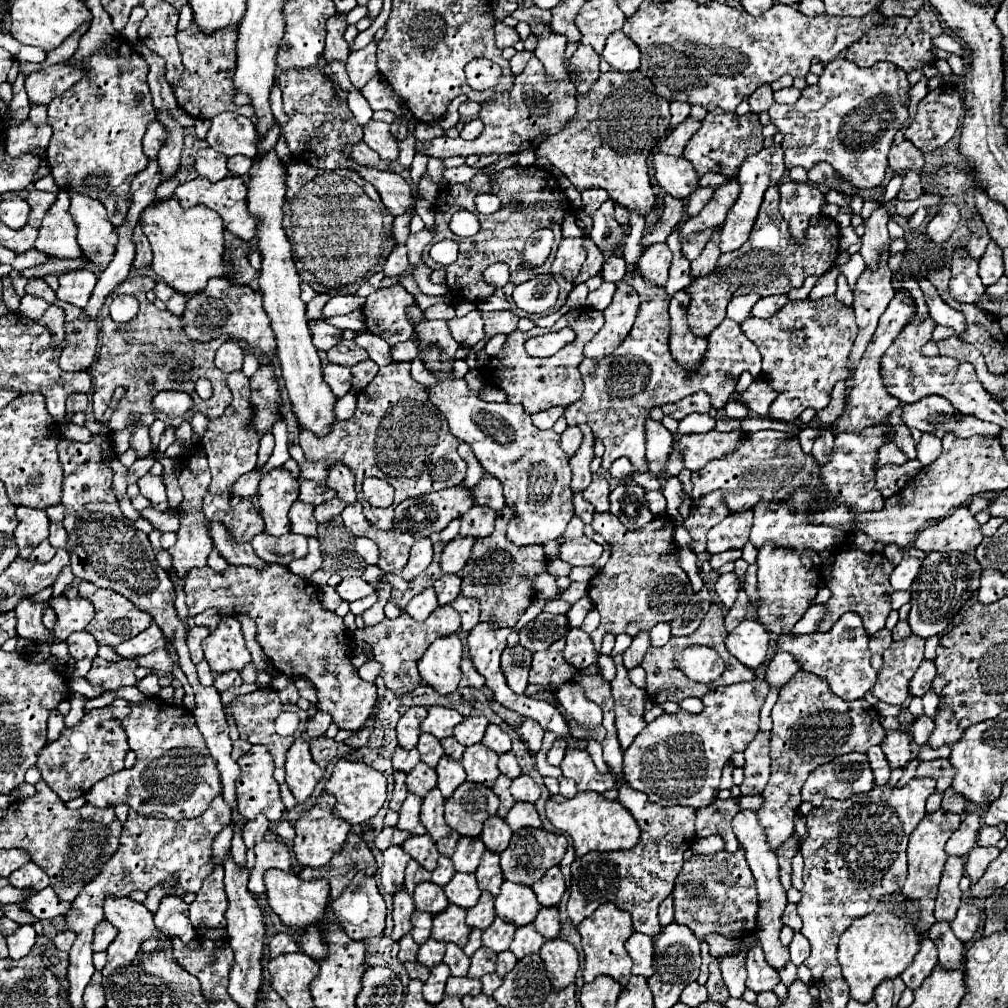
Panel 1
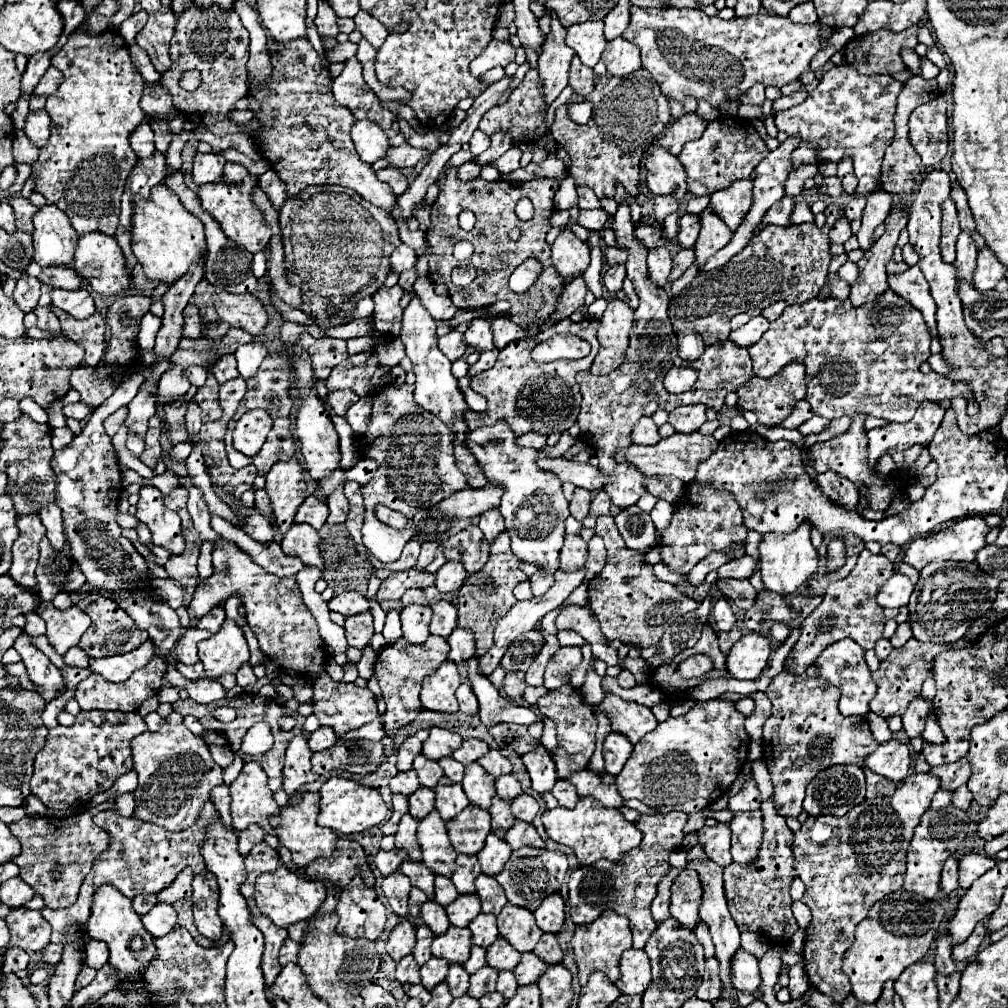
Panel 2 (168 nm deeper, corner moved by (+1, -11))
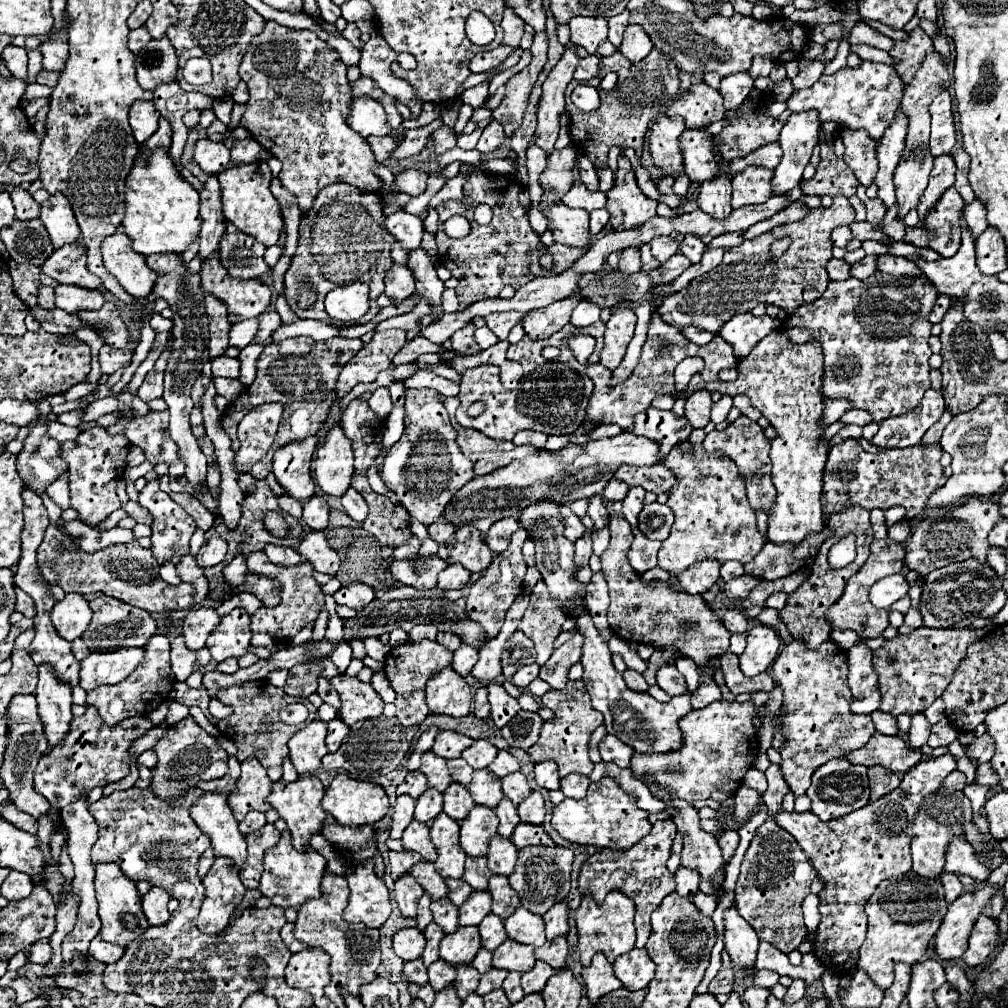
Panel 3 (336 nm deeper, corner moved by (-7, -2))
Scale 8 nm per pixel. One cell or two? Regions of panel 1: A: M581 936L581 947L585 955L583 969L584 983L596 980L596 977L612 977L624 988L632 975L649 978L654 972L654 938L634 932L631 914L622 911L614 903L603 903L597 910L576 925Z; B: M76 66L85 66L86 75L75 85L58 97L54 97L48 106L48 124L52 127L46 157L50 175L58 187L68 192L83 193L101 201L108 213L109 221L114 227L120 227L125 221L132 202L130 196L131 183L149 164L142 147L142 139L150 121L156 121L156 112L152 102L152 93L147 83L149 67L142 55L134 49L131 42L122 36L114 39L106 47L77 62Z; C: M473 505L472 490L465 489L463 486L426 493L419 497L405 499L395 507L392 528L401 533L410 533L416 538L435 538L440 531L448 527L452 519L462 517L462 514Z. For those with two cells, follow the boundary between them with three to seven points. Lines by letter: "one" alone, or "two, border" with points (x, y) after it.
A: two, border (634, 932), (624, 943), (624, 948), (632, 961), (630, 969), (632, 973)
B: one
C: one

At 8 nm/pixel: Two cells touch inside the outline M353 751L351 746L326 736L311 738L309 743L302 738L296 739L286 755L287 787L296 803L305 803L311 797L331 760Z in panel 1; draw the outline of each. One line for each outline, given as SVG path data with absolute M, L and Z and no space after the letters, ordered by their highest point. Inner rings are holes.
M326 736L311 738L309 748L313 761L324 770L335 757L343 758L343 756L354 751L351 746L347 746L341 742L338 743L333 738Z
M298 738L290 745L286 755L286 782L296 803L305 803L317 783L324 777L324 769L313 761L309 743Z

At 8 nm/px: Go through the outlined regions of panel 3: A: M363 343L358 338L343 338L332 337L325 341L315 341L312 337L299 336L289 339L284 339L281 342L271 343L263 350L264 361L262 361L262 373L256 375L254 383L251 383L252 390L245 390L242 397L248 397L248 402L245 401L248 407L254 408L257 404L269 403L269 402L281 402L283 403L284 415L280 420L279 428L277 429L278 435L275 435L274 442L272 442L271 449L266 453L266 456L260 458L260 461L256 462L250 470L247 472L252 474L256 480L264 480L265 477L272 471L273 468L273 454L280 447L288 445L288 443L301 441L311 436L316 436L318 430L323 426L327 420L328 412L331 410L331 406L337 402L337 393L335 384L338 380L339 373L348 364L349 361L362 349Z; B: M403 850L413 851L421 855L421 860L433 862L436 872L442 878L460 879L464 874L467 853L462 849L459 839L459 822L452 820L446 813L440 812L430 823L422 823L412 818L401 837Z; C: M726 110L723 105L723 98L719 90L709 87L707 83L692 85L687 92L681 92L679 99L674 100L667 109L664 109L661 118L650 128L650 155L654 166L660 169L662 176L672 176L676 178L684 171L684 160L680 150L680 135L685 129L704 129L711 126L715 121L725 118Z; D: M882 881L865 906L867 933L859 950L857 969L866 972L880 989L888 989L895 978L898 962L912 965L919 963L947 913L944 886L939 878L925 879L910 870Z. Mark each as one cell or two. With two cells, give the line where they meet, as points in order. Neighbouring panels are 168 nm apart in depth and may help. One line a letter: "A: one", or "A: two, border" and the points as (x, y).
A: one
B: two, border (429, 824), (429, 839), (436, 852), (433, 862)
C: two, border (663, 113), (670, 117), (680, 117), (687, 127)
D: one

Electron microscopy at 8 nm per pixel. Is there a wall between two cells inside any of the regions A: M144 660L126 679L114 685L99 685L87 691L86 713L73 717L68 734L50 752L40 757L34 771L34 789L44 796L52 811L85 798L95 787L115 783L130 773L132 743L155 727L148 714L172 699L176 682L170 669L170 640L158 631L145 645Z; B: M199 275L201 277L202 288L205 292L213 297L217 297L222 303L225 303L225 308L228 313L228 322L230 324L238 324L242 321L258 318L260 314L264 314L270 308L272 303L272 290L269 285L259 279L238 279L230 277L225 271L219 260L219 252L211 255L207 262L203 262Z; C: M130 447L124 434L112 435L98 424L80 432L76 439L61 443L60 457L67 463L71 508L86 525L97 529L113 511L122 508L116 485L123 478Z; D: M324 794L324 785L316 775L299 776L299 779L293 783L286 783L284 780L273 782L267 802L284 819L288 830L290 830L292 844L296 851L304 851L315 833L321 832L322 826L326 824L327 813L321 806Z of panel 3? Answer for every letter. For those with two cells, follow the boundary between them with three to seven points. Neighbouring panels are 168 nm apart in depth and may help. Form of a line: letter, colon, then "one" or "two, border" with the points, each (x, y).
A: two, border (87, 705), (91, 704), (99, 715), (111, 725), (134, 714), (146, 715)
B: one
C: one
D: one

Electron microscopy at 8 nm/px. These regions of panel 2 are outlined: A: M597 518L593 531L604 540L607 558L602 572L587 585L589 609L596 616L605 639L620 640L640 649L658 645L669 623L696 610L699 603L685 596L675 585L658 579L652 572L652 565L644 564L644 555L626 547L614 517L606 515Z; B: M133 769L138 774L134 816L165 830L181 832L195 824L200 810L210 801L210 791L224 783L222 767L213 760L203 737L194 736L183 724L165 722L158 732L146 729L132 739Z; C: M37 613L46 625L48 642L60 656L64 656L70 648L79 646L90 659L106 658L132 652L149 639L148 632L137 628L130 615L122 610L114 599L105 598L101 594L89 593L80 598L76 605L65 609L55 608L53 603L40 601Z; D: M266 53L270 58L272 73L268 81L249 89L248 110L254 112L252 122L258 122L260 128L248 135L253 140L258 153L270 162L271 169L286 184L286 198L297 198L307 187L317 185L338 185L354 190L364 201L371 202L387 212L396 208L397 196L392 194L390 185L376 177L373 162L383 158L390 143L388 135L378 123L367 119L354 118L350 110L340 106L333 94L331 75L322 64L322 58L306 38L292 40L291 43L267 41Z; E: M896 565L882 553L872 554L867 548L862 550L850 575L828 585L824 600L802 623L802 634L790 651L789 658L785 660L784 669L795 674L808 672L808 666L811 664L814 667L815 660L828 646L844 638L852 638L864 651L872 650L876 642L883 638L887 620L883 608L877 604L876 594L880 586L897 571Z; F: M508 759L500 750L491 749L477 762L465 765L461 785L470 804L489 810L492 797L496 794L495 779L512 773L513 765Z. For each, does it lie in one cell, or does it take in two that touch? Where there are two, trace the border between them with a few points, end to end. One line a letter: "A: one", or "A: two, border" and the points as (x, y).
A: one
B: one
C: two, border (74, 605), (77, 605), (90, 619), (89, 626), (79, 637), (77, 645)
D: two, border (356, 119), (350, 129), (351, 140), (359, 156), (371, 164)
E: one
F: two, border (478, 761), (485, 770), (494, 779)

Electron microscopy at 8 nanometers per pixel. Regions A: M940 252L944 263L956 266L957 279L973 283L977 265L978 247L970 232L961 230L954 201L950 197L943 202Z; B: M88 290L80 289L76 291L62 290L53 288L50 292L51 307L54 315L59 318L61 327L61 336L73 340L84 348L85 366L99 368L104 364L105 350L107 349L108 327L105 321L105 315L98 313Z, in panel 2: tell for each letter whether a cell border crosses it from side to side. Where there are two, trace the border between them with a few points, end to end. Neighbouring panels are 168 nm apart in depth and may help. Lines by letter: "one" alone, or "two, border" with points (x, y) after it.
A: two, border (961, 230), (957, 235), (954, 245), (954, 263)
B: two, border (53, 307), (58, 307), (76, 318), (83, 318), (97, 312)

